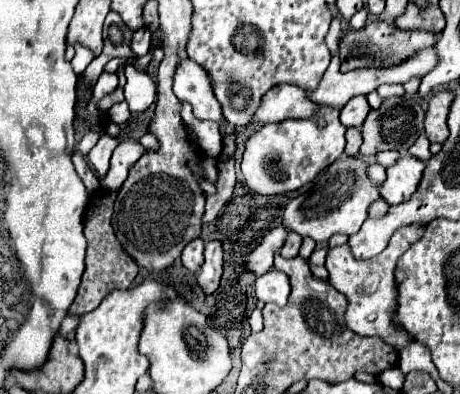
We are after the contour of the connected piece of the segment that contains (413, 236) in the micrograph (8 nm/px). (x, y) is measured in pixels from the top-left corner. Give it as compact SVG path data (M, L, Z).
M411 223L405 225L403 229L395 231L387 243L387 249L383 253L371 257L371 259L355 259L349 251L347 245L339 245L327 253L327 271L329 271L329 283L335 285L337 291L345 293L349 301L349 309L345 313L347 327L353 329L359 335L377 335L383 341L387 341L391 347L397 351L405 349L411 343L411 335L393 323L393 313L395 313L395 299L397 299L397 287L395 287L395 267L397 259L415 243L423 237L425 225Z

